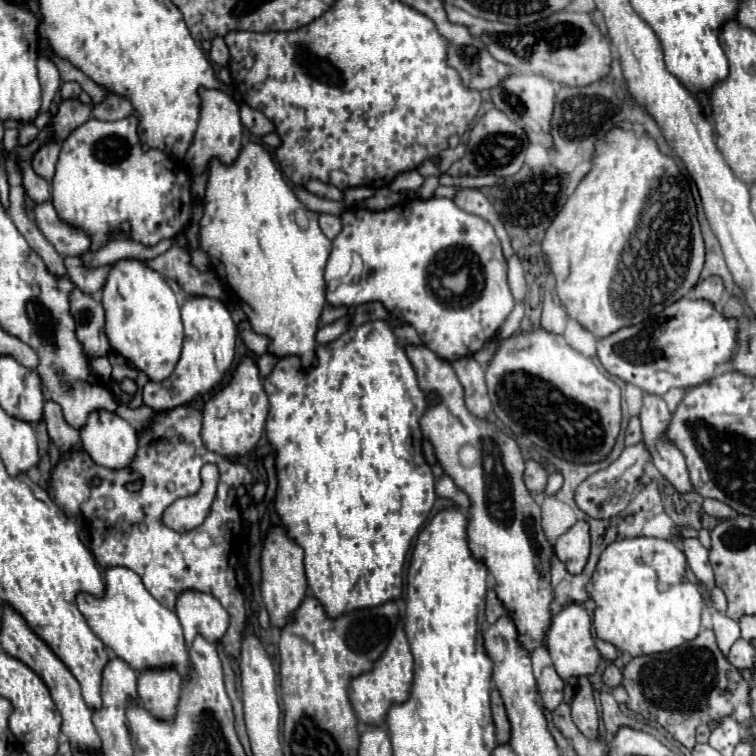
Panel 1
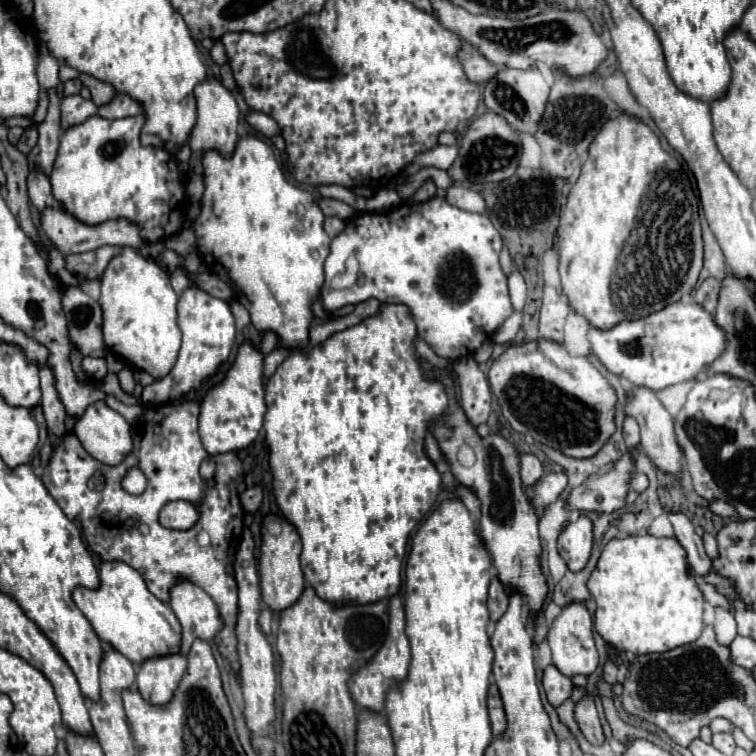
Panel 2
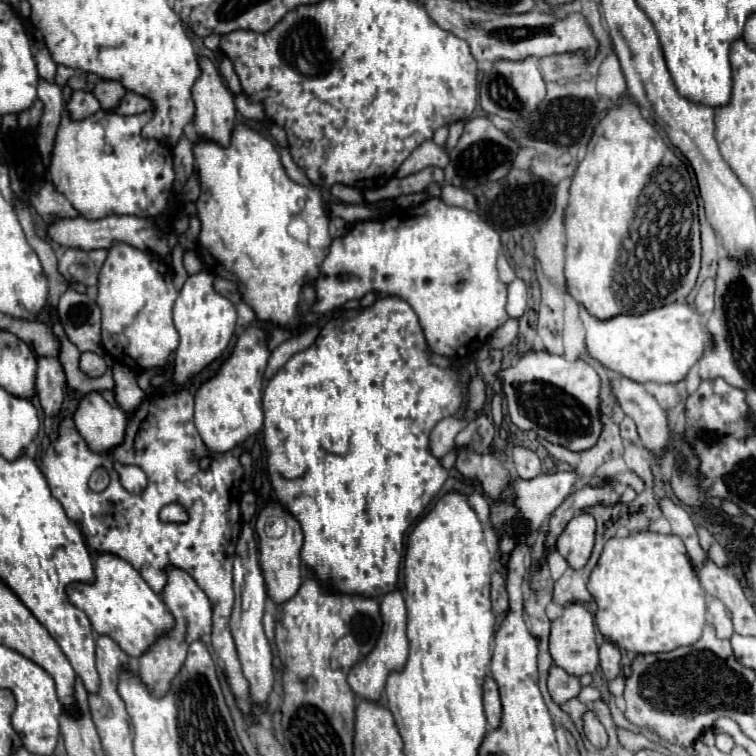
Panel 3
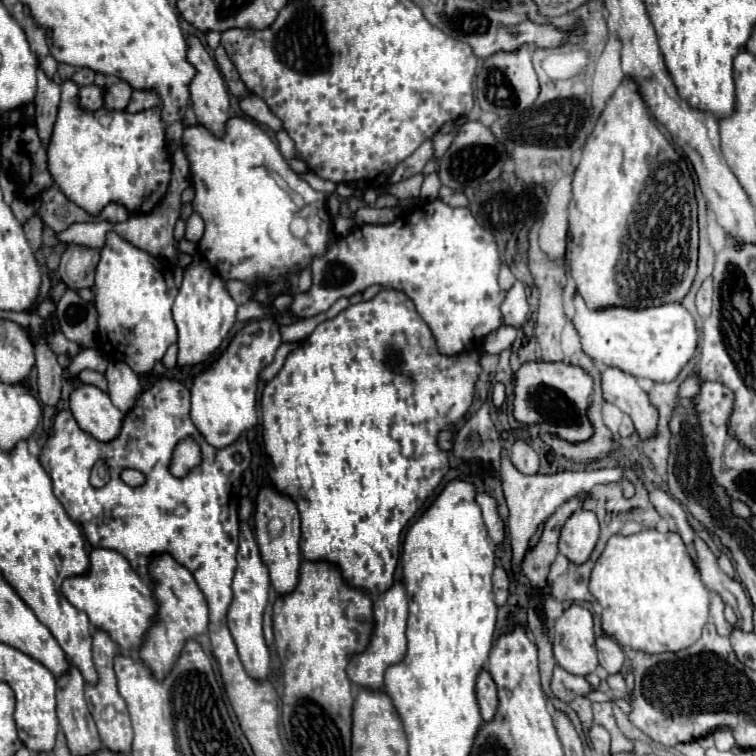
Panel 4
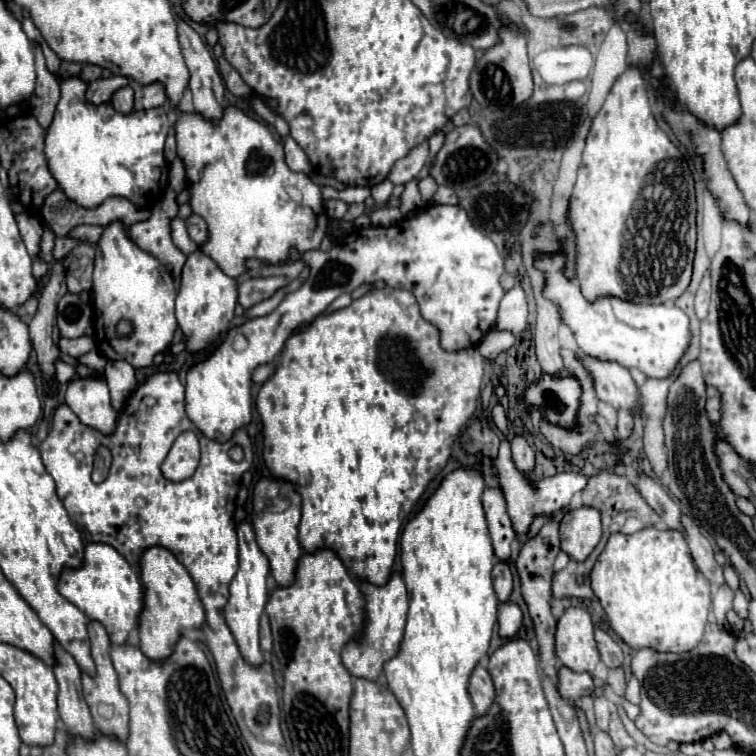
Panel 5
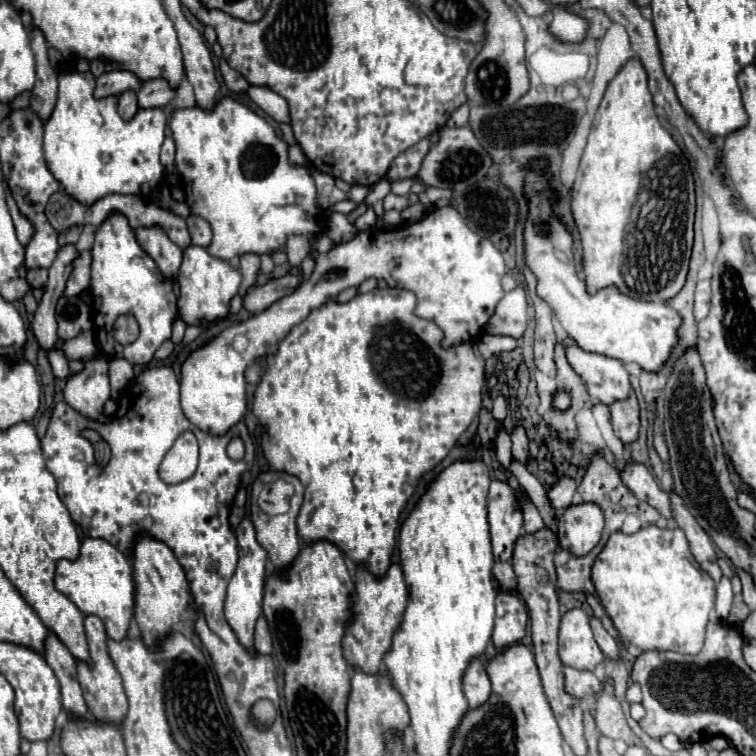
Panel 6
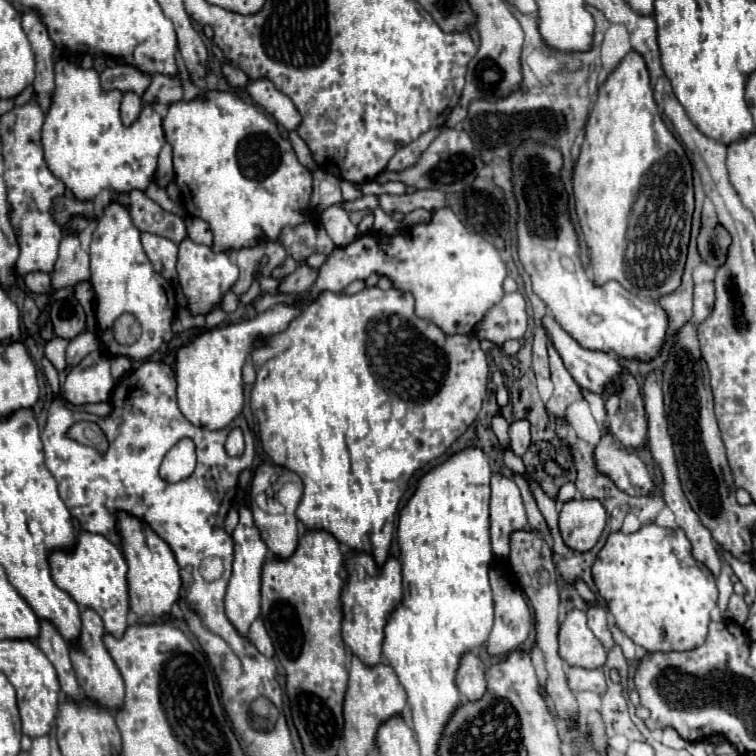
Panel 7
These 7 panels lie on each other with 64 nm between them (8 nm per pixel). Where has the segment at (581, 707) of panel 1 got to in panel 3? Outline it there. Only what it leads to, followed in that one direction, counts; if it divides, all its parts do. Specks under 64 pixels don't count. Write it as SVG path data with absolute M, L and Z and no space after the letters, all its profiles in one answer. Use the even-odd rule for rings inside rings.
M586 712L584 714L584 734L592 742L594 748L598 748L598 750L606 748L608 734L606 734L604 726L600 724L600 720L594 716L594 712Z

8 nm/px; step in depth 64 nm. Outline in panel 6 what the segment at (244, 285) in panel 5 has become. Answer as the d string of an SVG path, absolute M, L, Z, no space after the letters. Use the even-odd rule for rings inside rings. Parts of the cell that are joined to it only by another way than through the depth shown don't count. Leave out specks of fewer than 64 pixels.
M302 272L300 274L288 274L284 278L278 278L278 280L270 280L266 282L264 286L260 288L248 288L246 296L244 296L244 308L248 312L254 312L254 314L260 314L264 312L270 304L274 304L276 300L296 292L296 288L302 284Z

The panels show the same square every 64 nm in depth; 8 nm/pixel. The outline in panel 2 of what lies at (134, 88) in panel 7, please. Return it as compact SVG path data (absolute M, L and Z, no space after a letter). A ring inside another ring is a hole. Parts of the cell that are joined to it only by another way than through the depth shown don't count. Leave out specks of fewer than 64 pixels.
M80 94L64 96L62 98L62 128L76 126L84 122L86 118L94 116L98 112L98 106L92 100L84 100Z

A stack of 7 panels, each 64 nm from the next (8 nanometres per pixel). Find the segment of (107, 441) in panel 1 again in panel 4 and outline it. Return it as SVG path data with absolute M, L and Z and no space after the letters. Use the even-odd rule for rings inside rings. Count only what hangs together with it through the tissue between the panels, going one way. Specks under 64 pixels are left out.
M78 384L72 390L70 410L76 416L80 428L84 428L84 432L92 432L92 436L96 436L98 440L112 440L112 436L120 432L120 420L124 420L124 414L110 402L110 396L92 384Z

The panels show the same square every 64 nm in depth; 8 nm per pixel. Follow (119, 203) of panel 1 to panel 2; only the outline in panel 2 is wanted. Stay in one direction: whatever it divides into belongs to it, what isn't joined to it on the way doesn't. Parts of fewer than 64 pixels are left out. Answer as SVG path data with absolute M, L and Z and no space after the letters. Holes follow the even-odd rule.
M94 114L86 122L66 128L60 136L50 184L56 200L64 200L64 210L80 220L100 224L100 220L124 216L144 228L144 240L160 242L180 230L186 190L174 156L164 148L140 144L144 122L144 114L116 120Z

